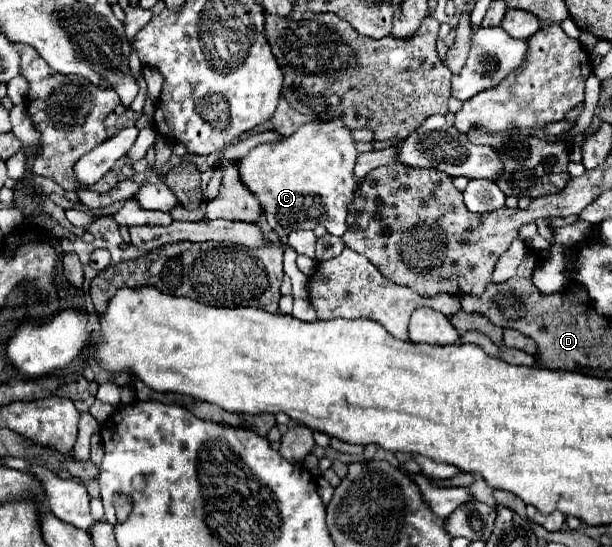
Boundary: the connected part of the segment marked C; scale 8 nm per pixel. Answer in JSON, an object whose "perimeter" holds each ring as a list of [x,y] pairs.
{"perimeter":[[[333,119],[329,123],[305,123],[301,125],[293,135],[283,137],[279,143],[261,143],[253,147],[247,157],[237,161],[239,167],[239,179],[241,183],[259,199],[263,215],[267,217],[269,227],[279,235],[281,241],[287,241],[287,235],[293,229],[315,229],[319,223],[327,227],[331,235],[341,237],[347,229],[347,205],[351,203],[351,197],[359,189],[353,167],[357,161],[357,149],[355,141],[351,137],[351,131],[343,127],[339,119]]]}

